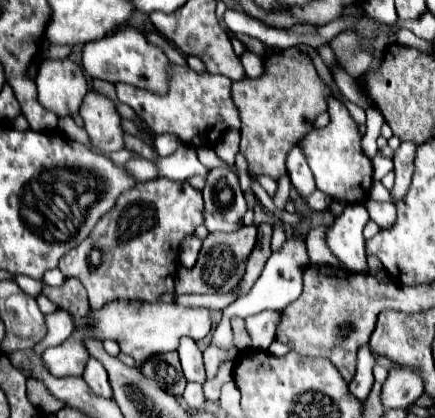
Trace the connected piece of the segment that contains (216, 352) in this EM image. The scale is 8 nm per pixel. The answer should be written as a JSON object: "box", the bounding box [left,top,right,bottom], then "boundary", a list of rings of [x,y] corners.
{"box":[203,346,237,378],"boundary":[[[207,346],[207,350],[203,352],[203,358],[205,358],[205,370],[207,370],[207,378],[213,378],[215,376],[215,372],[217,372],[217,366],[219,366],[219,362],[223,360],[223,358],[229,358],[229,360],[233,360],[233,356],[237,354],[237,350],[233,348],[231,352],[223,352],[223,350],[219,350],[217,346]]]}

